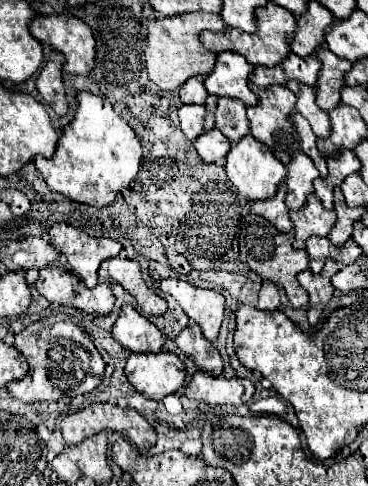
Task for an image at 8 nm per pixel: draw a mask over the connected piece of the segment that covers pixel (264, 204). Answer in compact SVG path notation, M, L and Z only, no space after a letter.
M281 182L275 196L265 198L265 200L255 200L253 208L251 208L253 214L265 216L271 224L275 224L279 228L279 232L289 232L293 228L293 224L289 220L289 210L285 206L285 192L287 192L287 184Z

